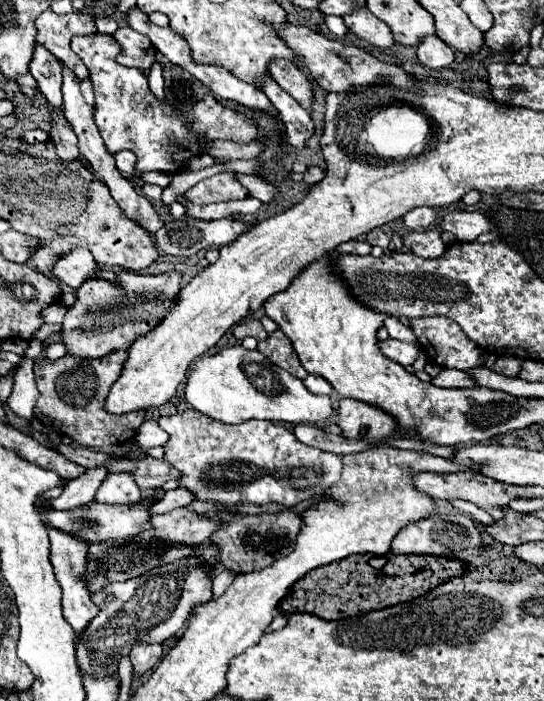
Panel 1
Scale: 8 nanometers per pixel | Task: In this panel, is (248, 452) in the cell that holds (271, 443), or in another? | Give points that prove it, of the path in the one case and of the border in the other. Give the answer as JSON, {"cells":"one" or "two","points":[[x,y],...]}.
{"cells":"one","points":[[249,455]]}

